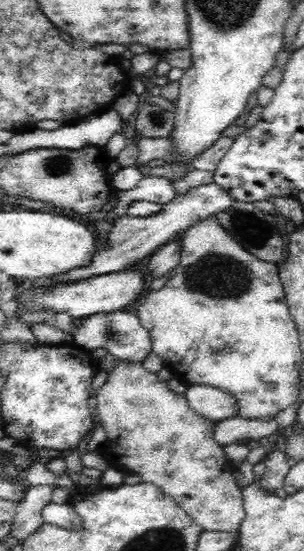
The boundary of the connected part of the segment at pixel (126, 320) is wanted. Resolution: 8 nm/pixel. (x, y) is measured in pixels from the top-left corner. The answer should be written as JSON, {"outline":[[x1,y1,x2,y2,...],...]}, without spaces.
{"outline":[[116,309,112,312,98,312,80,318,80,325,73,335,75,347,86,351,104,348,108,354,122,361,141,362,151,353,151,340,148,330,140,323,138,316,125,310]]}

